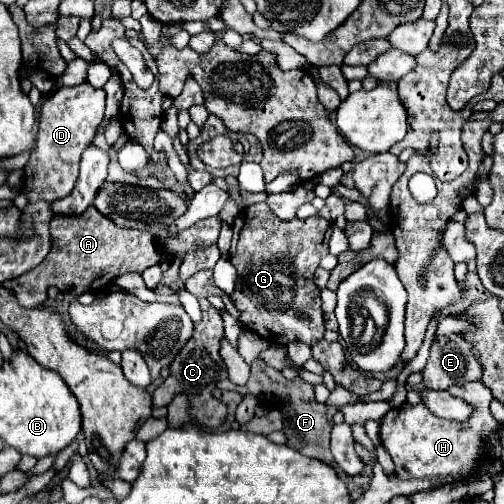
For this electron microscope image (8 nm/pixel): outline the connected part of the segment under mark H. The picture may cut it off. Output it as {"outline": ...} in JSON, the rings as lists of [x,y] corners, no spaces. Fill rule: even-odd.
{"outline":[[[480,380],[466,382],[462,386],[450,386],[448,392],[452,392],[452,396],[468,400],[468,404],[476,404],[476,412],[470,416],[470,420],[442,420],[438,416],[432,416],[432,412],[424,404],[402,404],[400,408],[392,408],[380,422],[380,438],[396,464],[398,478],[410,480],[448,474],[470,476],[470,468],[476,466],[478,454],[486,454],[486,438],[498,426],[488,408],[492,402],[492,392]]]}

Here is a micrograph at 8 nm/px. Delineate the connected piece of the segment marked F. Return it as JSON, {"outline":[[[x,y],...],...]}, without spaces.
{"outline":[[[262,358],[252,362],[252,376],[248,380],[248,384],[236,386],[234,388],[240,394],[254,394],[260,402],[270,404],[270,408],[278,408],[282,412],[282,420],[284,420],[284,428],[282,432],[286,434],[286,444],[292,446],[294,450],[302,452],[304,456],[322,460],[326,464],[334,466],[334,456],[330,452],[330,430],[332,424],[326,418],[326,406],[318,404],[314,398],[314,386],[306,384],[302,378],[296,380],[286,380],[282,376],[280,370],[274,370],[272,366],[268,366]]]}

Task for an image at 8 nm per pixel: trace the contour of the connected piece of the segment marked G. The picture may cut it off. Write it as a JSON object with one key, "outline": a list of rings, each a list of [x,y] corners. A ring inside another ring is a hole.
{"outline":[[[262,202],[240,212],[232,230],[230,262],[238,270],[238,280],[230,298],[240,312],[242,324],[266,340],[274,340],[276,336],[292,336],[290,340],[296,336],[296,340],[304,344],[316,344],[322,340],[326,330],[320,310],[322,300],[312,276],[320,258],[328,254],[332,222],[326,222],[320,216],[284,222],[268,208],[266,202]],[[298,312],[306,318],[296,316]]]}

